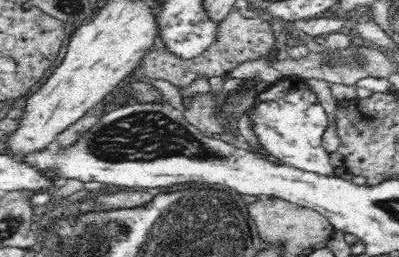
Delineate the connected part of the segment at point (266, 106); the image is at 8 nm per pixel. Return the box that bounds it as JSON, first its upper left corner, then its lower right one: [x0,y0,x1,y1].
[251,76,335,177]

